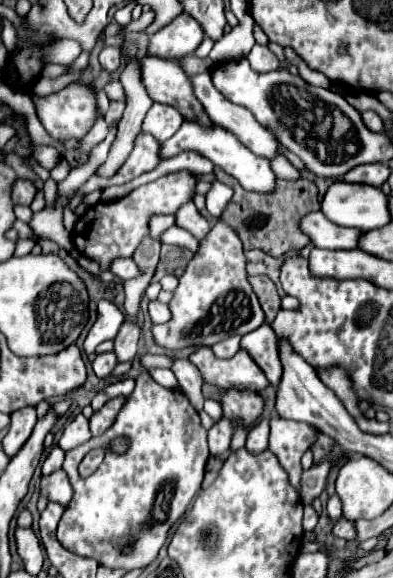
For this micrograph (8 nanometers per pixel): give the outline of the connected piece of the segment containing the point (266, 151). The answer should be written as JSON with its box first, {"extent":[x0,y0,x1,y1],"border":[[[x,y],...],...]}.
{"extent":[189,73,279,159],"border":[[[209,73],[191,75],[189,79],[191,79],[191,85],[193,85],[193,89],[195,89],[195,97],[199,99],[199,103],[203,105],[205,113],[209,115],[209,119],[211,119],[213,123],[217,123],[217,125],[221,125],[223,129],[231,131],[249,151],[253,151],[253,153],[259,155],[259,157],[273,159],[275,155],[279,155],[279,143],[277,143],[277,139],[275,139],[263,125],[259,125],[259,123],[255,121],[255,117],[253,117],[247,109],[243,109],[243,107],[239,107],[239,105],[227,101],[223,95],[219,95],[217,89],[211,85]]]}

